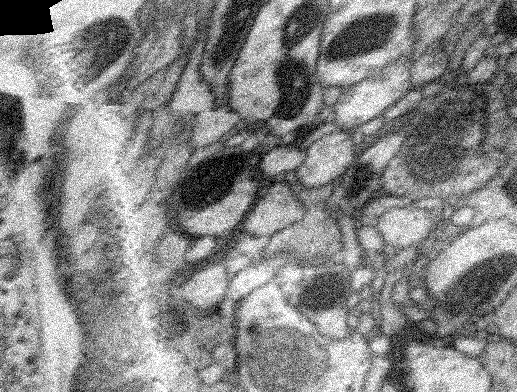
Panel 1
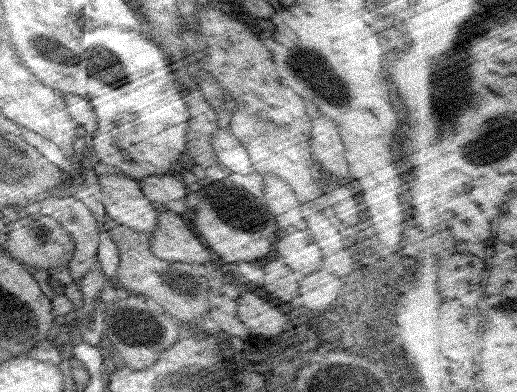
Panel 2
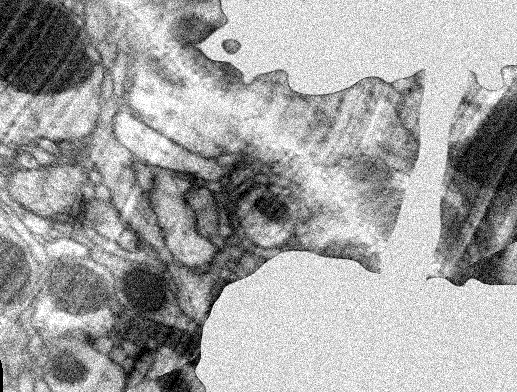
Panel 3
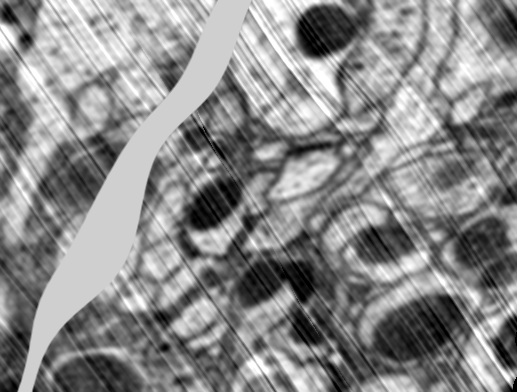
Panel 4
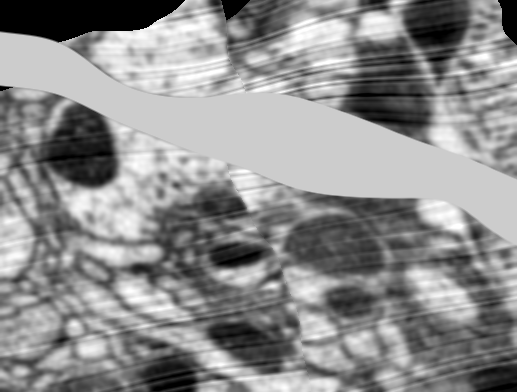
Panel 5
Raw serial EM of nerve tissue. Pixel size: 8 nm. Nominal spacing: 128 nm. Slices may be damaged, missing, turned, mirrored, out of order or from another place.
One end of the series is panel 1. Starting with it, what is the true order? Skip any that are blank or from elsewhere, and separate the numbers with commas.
1, 2, 4, 5, 3

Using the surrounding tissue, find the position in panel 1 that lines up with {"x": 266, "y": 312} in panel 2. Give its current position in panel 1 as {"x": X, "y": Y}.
{"x": 205, "y": 289}

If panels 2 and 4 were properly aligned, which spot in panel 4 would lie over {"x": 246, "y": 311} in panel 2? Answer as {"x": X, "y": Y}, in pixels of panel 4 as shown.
{"x": 198, "y": 309}

